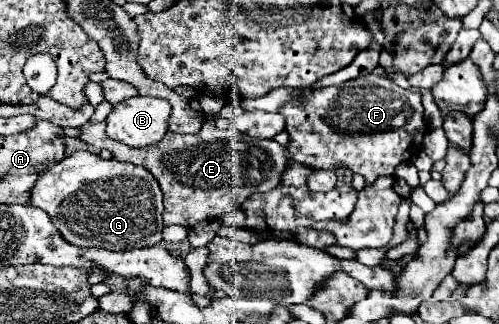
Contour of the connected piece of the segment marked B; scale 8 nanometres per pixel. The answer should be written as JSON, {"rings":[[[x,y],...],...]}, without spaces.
{"rings":[[[135,96],[115,104],[107,116],[107,136],[139,148],[159,142],[167,132],[171,104],[163,98]]]}

